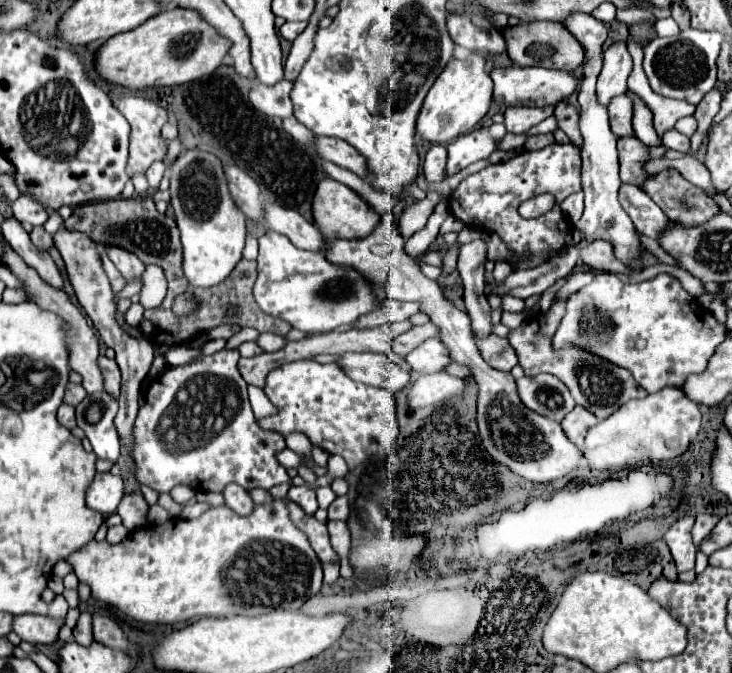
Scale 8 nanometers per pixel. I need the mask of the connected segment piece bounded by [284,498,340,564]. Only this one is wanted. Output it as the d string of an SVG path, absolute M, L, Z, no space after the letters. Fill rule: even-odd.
M284 498L288 508L290 508L290 518L294 518L294 524L306 532L314 552L318 554L320 562L328 562L328 564L340 564L340 556L336 554L336 550L330 544L330 534L324 522L318 522L314 516L308 516L306 512L302 512L302 508L298 508L294 502L290 502L288 498ZM304 518L304 520L302 520Z

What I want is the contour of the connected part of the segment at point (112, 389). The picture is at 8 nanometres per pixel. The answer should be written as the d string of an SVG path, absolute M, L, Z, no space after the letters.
M100 356L98 358L98 364L102 368L102 376L104 376L104 386L106 386L106 392L118 400L120 396L120 370L118 370L118 364L106 356Z

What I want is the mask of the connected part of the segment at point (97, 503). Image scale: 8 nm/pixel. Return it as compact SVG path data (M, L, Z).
M108 472L96 474L86 492L86 506L94 508L96 512L102 512L104 516L114 514L124 496L122 488L124 484L120 476L112 476Z

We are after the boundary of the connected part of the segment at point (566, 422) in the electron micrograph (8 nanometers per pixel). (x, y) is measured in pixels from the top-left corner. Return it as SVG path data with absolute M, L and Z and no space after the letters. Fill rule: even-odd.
M576 406L570 414L564 416L564 420L562 420L562 430L566 432L566 436L568 436L568 440L570 440L572 444L580 446L582 440L584 440L584 436L586 436L586 432L588 432L592 426L596 426L596 424L598 424L598 418L596 418L594 414L590 414L590 412L588 412L586 408L582 408L582 406Z

